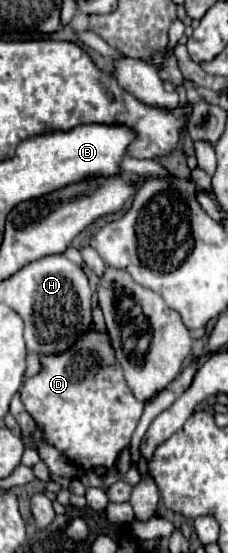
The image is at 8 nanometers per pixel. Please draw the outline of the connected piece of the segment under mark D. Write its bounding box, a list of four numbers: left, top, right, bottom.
[19,327,147,473]

